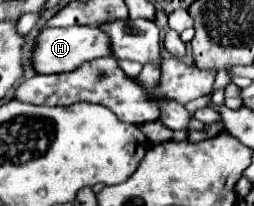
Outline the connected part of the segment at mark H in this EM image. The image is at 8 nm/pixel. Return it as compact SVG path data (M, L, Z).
M70 26L70 28L46 28L38 40L32 54L32 62L38 74L60 74L76 70L88 60L104 58L112 54L112 46L108 36L100 28L86 28L86 26Z

